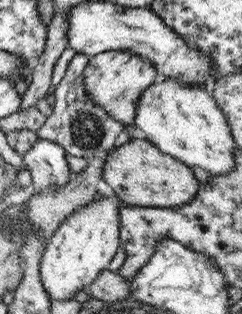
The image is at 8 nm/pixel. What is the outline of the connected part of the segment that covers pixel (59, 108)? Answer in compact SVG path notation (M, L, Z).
M75 53L61 78L61 82L53 87L52 112L46 116L43 126L35 133L39 138L51 140L59 144L67 155L81 158L89 156L101 157L117 143L117 135L123 130L124 125L107 116L103 108L99 108L82 88L83 69L88 61L88 56Z

